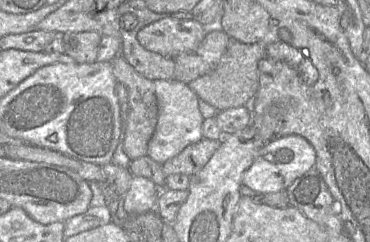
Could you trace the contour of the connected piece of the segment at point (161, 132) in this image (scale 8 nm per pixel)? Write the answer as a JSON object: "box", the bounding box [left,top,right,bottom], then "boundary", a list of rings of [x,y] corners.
{"box":[147,79,204,164],"boundary":[[[176,79],[154,80],[158,104],[158,120],[151,137],[147,155],[159,164],[178,155],[187,146],[203,139],[202,123],[204,118],[199,110],[199,98],[187,83]]]}

